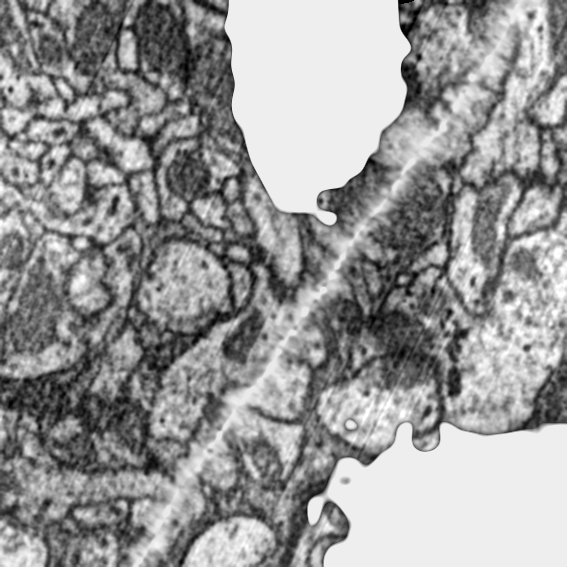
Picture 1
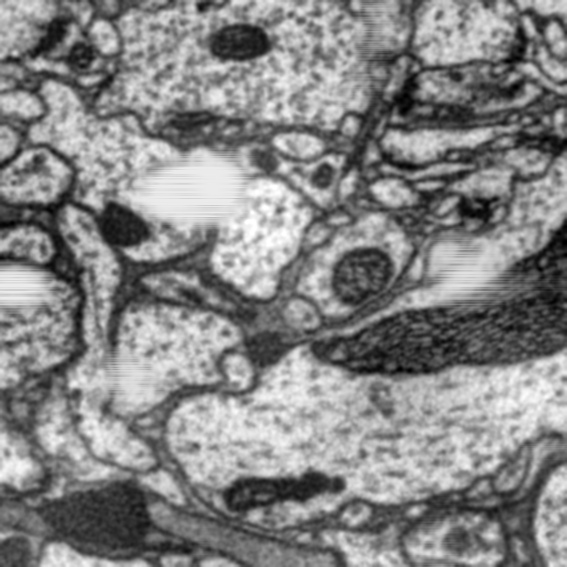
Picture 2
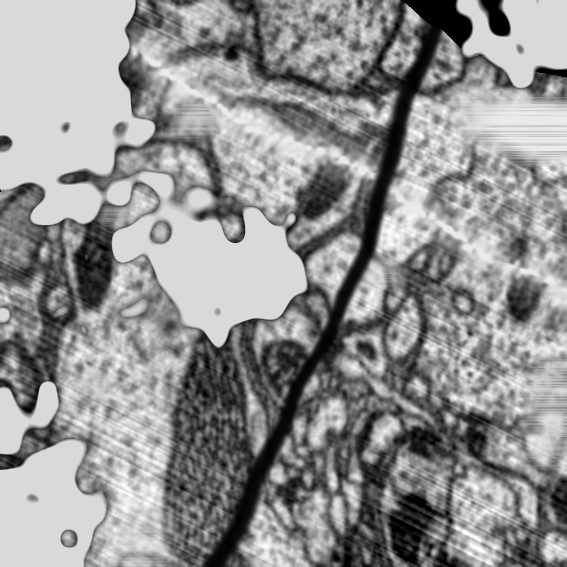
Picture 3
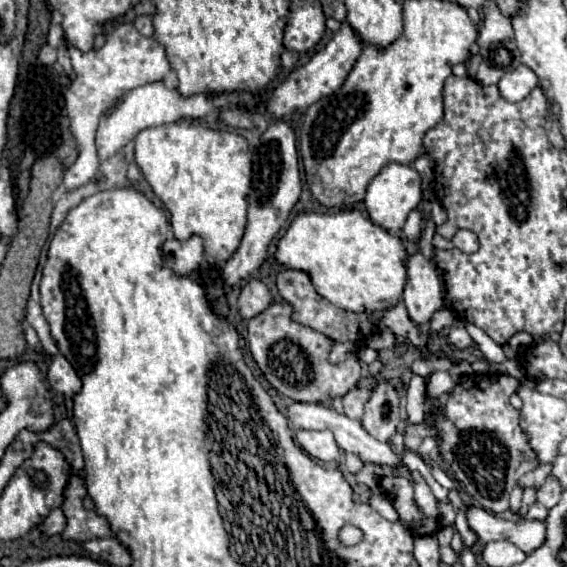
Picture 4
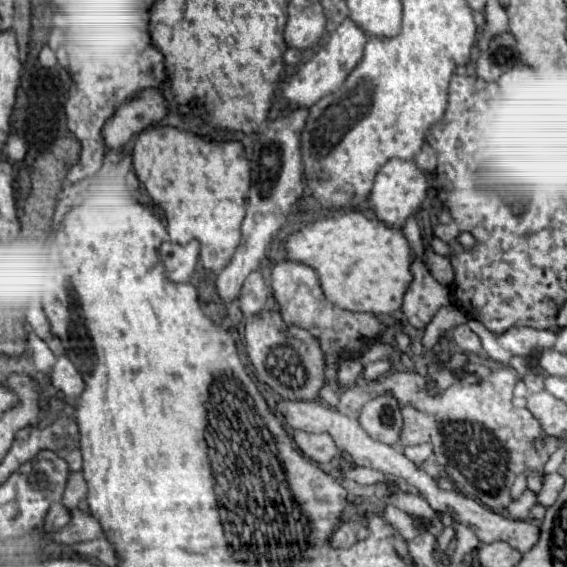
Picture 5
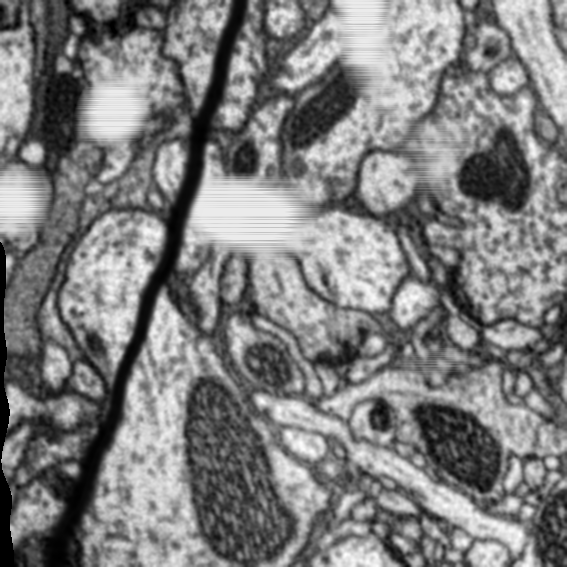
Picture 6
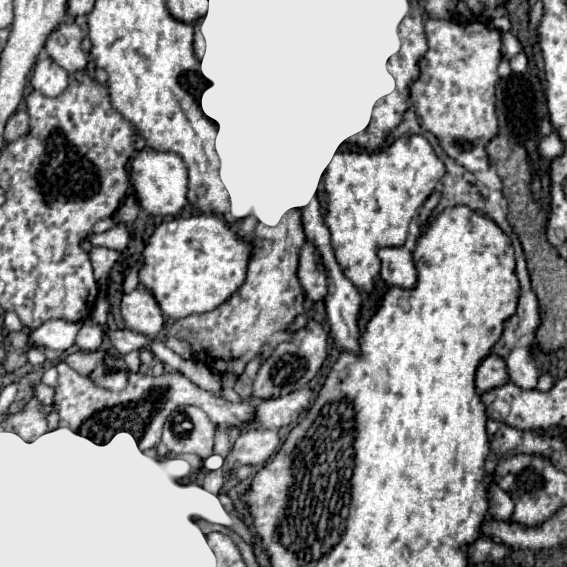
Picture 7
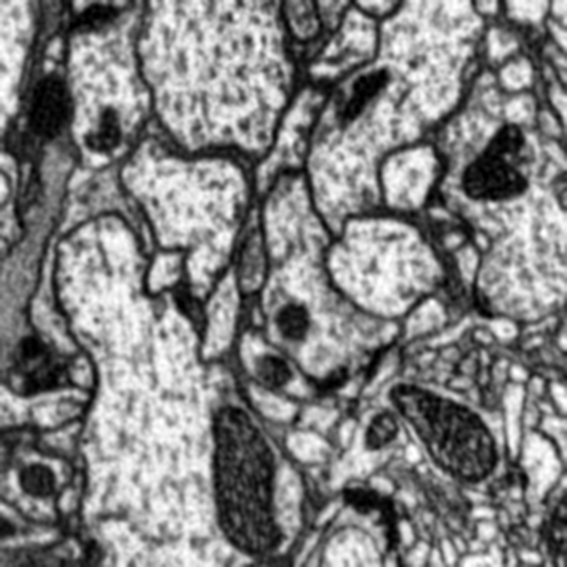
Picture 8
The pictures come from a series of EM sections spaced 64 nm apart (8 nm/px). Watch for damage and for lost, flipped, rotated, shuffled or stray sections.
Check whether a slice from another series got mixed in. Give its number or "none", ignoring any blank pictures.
1

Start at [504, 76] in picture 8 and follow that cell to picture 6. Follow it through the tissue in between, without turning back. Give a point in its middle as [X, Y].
[509, 77]

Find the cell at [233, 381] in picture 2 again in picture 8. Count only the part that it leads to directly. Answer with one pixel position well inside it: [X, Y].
[166, 270]

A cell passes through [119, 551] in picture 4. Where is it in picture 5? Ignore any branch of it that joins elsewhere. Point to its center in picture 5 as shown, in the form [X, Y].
[99, 551]

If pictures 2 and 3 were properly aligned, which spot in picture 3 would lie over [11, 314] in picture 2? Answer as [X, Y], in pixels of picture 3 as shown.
[337, 17]

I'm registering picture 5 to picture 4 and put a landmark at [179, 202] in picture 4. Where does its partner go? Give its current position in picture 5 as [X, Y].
[179, 202]

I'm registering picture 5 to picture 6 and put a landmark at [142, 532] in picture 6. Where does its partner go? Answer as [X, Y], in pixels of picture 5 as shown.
[168, 540]

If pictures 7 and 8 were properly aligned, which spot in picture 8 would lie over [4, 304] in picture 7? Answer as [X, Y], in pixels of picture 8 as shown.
[562, 304]

